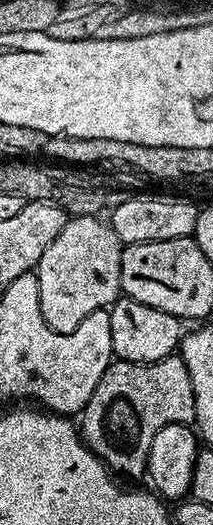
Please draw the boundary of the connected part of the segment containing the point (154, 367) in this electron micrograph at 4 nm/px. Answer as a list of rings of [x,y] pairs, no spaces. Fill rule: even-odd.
[[[179,356],[158,362],[114,360],[109,363],[107,372],[103,372],[99,384],[95,384],[91,400],[87,400],[79,415],[79,433],[85,439],[85,445],[110,471],[144,479],[155,432],[167,424],[192,423],[196,417],[191,376],[187,364]]]

